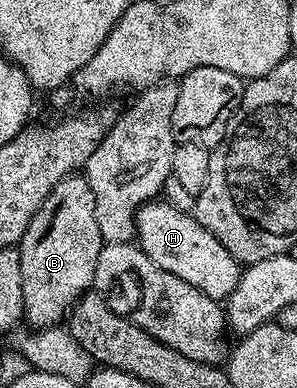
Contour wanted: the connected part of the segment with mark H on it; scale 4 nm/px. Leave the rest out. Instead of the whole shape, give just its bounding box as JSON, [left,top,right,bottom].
[135,200,241,300]

